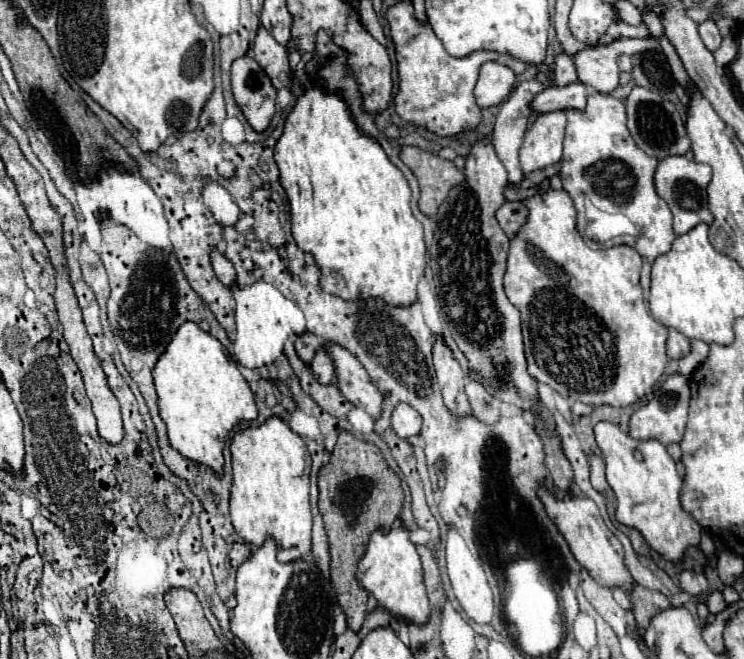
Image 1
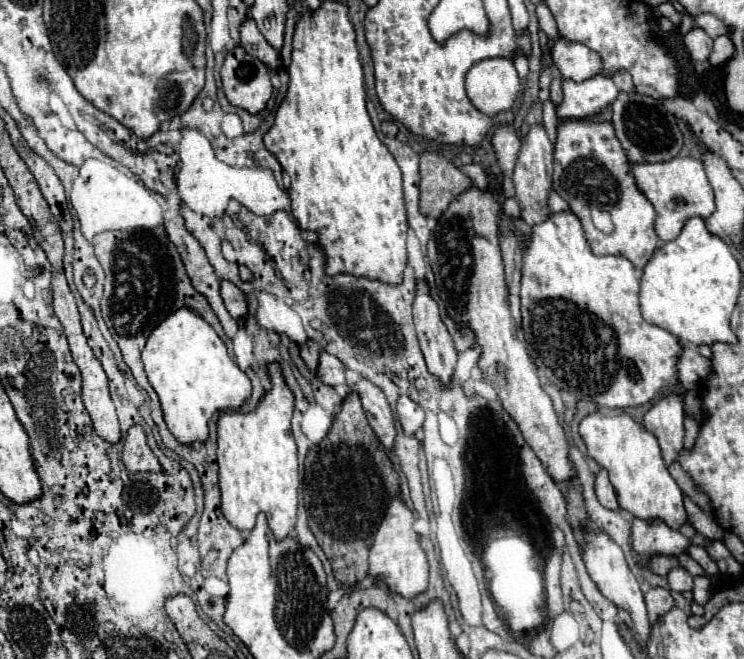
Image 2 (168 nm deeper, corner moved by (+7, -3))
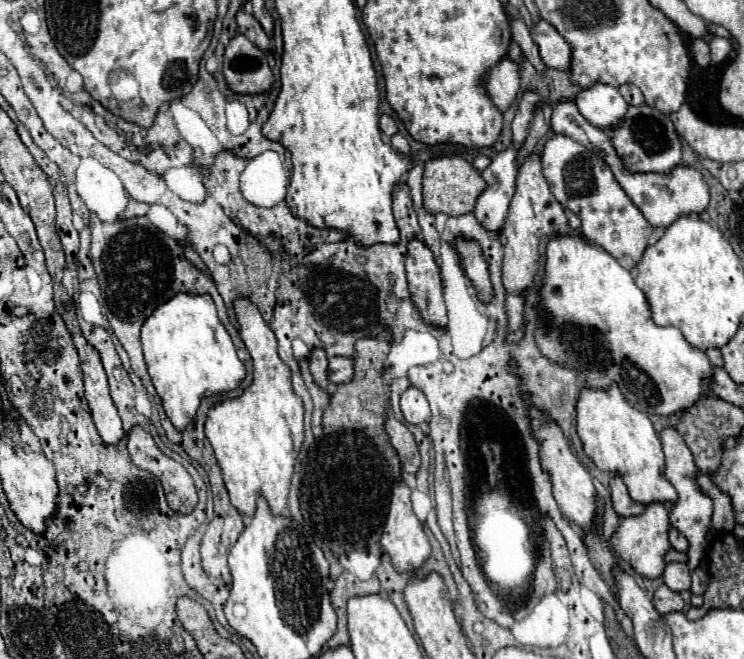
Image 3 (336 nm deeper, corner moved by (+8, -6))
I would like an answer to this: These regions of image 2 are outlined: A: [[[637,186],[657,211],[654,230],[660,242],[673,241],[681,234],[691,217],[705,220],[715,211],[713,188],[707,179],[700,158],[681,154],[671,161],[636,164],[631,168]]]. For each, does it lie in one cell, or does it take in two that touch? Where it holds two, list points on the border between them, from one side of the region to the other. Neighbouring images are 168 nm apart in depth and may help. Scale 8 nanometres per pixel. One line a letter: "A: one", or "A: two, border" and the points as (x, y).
A: one

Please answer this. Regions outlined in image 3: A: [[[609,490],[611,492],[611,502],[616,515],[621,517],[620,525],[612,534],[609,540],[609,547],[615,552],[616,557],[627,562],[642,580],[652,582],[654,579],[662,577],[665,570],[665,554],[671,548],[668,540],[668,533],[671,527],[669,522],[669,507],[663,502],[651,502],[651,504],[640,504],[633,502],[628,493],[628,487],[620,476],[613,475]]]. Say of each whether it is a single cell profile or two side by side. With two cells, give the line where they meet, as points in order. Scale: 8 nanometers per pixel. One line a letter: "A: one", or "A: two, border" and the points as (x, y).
A: two, border (646, 505), (642, 513), (621, 518)

